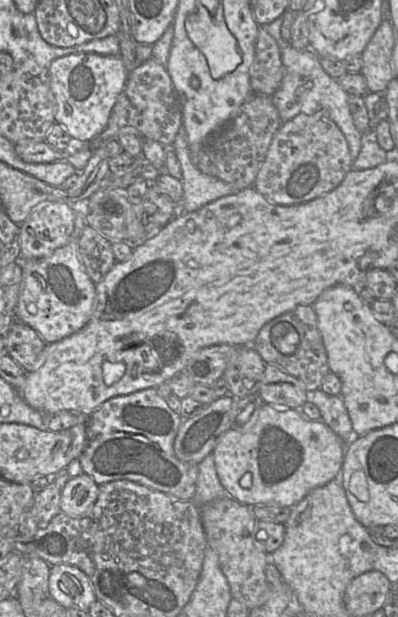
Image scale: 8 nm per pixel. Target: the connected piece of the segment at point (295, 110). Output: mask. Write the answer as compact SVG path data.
M280 16L271 23L262 25L276 40L281 50L283 79L278 90L271 96L281 123L286 123L300 113L314 115L323 112L323 116L328 116L343 133L353 162L360 152L364 135L354 125L349 109L349 94L323 70L320 57L312 49L298 50L281 37L282 22L283 17Z

